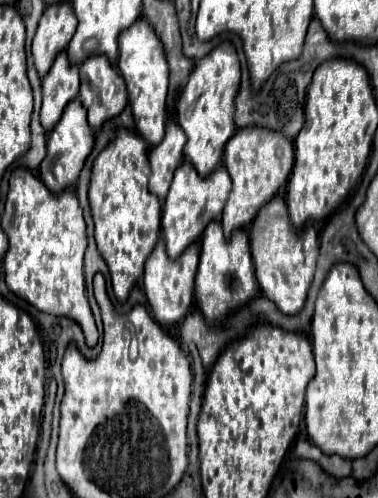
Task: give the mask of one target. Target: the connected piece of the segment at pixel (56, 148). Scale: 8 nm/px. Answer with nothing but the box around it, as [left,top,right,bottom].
[40,100,94,194]

